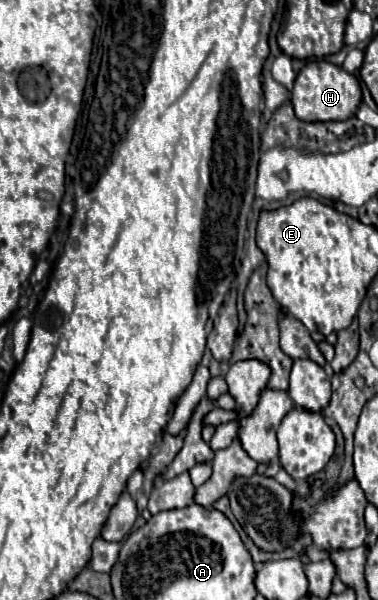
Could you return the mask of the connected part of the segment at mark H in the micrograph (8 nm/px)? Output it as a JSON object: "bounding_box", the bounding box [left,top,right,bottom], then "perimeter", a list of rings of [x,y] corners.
{"bounding_box":[292,60,362,122],"perimeter":[[[326,60],[308,62],[296,76],[292,88],[292,106],[300,120],[304,122],[342,122],[356,114],[362,102],[362,92],[356,76],[348,74],[342,66]]]}

